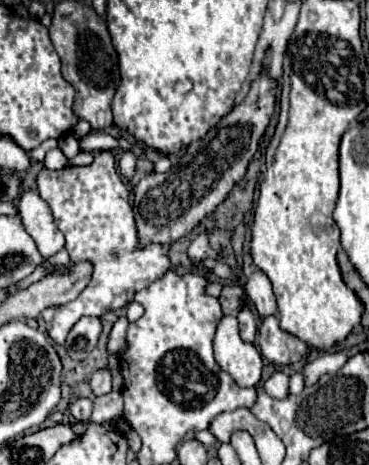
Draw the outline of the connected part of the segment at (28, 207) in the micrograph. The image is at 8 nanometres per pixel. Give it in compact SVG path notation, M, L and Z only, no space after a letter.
M25 189L19 199L19 215L27 233L35 239L37 249L43 257L53 257L57 251L63 249L65 239L63 233L57 229L49 205L41 199L37 189Z

